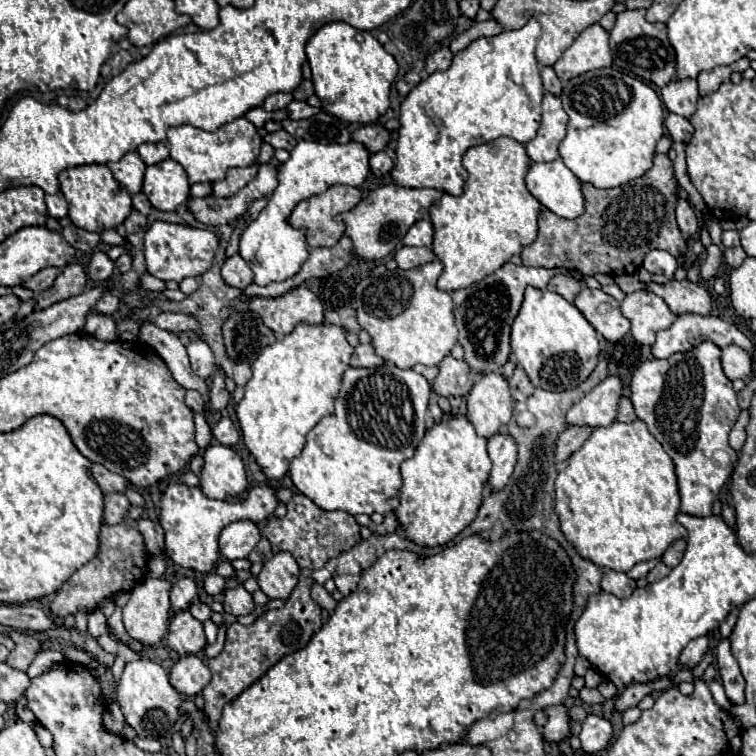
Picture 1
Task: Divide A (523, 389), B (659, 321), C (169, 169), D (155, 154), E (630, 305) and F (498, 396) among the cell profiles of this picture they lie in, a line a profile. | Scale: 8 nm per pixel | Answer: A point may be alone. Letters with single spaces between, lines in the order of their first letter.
A
B E
C
D
F

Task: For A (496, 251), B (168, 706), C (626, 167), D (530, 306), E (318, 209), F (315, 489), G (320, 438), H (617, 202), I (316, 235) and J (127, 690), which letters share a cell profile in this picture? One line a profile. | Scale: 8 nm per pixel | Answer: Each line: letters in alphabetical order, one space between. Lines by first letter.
A
B J
C
D
E I
F G
H

